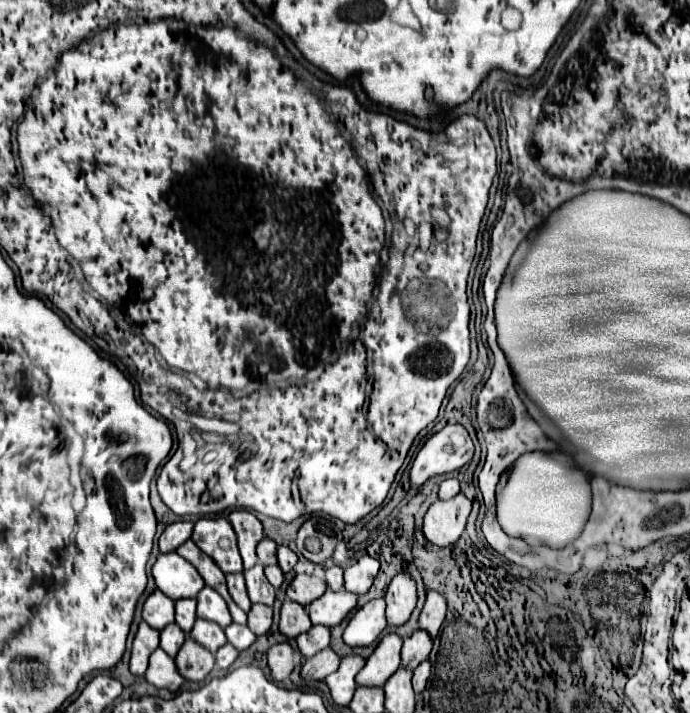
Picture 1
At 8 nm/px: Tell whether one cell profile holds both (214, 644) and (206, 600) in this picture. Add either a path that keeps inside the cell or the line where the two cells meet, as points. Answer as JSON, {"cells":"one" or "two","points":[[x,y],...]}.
{"cells":"two","points":[[198,618],[202,620],[212,621],[213,623],[219,625],[219,627],[223,628]]}

